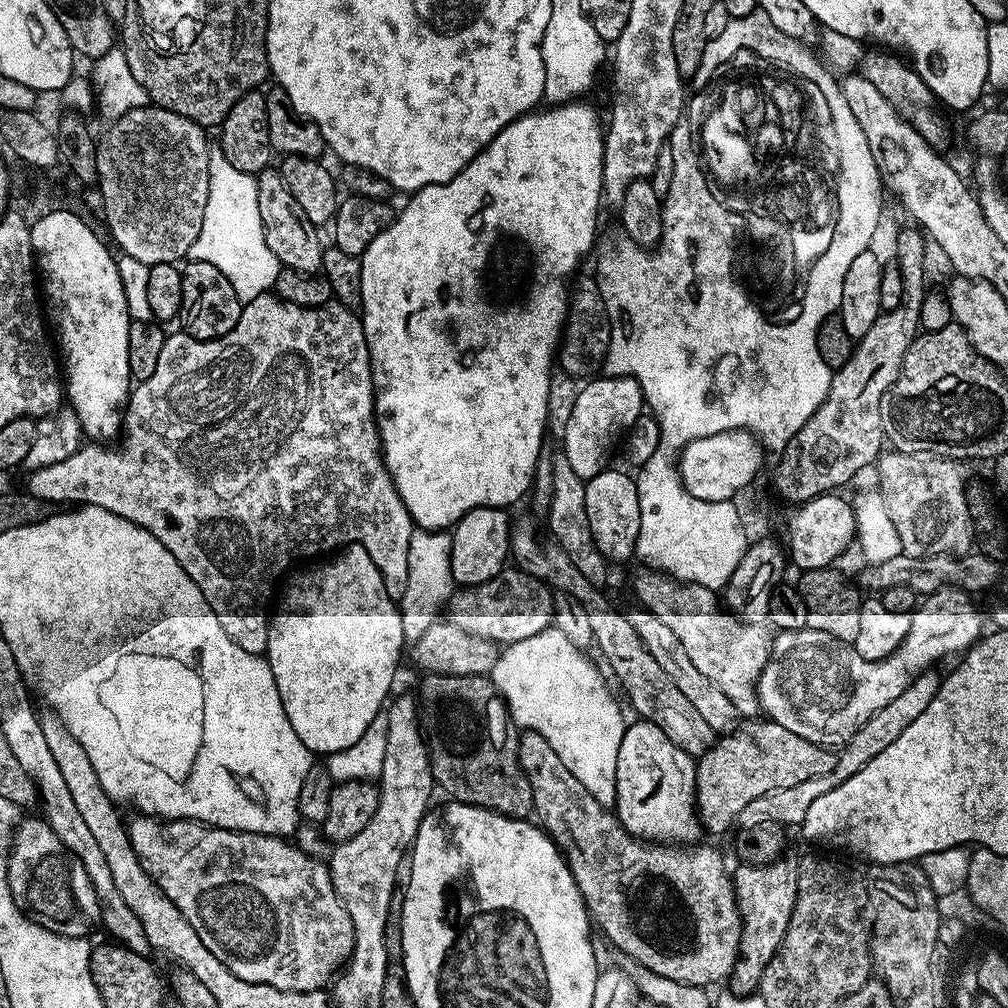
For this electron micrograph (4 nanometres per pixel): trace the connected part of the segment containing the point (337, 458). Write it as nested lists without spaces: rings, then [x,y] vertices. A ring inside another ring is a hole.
[[[265,294],[265,295],[263,295],[263,296],[259,296],[259,297],[258,297],[258,298],[254,298],[254,299],[253,299],[253,300],[250,300],[250,301],[247,301],[247,303],[245,303],[245,304],[244,304],[244,305],[243,305],[243,307],[241,307],[241,310],[240,310],[240,317],[239,317],[239,318],[238,318],[238,322],[237,322],[237,323],[236,323],[236,325],[235,325],[235,326],[234,326],[234,330],[230,330],[230,334],[226,334],[226,335],[225,335],[225,336],[220,336],[220,337],[218,337],[218,339],[216,339],[216,340],[194,340],[194,339],[192,339],[192,337],[191,337],[191,336],[189,336],[189,335],[188,335],[188,333],[187,333],[187,332],[185,332],[185,331],[183,331],[183,330],[177,330],[177,332],[176,332],[176,333],[174,333],[174,334],[173,334],[173,336],[172,336],[172,333],[171,333],[171,335],[169,335],[169,336],[168,336],[168,337],[167,337],[167,339],[165,339],[165,342],[164,342],[164,345],[163,345],[163,346],[162,346],[162,355],[161,355],[161,356],[159,356],[159,357],[158,357],[158,367],[156,367],[156,369],[154,369],[154,374],[150,374],[150,378],[146,378],[146,379],[145,379],[145,380],[142,380],[142,381],[139,381],[139,383],[137,383],[137,384],[136,384],[136,385],[135,385],[135,387],[133,387],[133,388],[132,388],[132,389],[131,389],[131,392],[130,392],[130,395],[129,395],[129,397],[128,397],[128,402],[127,402],[127,405],[126,405],[126,407],[125,407],[125,409],[124,409],[124,422],[123,422],[123,425],[122,425],[122,432],[123,432],[123,435],[124,435],[124,437],[123,437],[123,439],[121,439],[121,440],[120,440],[120,441],[119,441],[119,444],[120,444],[120,443],[121,443],[121,444],[120,444],[120,448],[112,448],[112,447],[116,447],[116,446],[109,446],[109,445],[108,445],[108,444],[107,444],[107,443],[104,443],[104,442],[88,442],[88,443],[85,443],[85,444],[84,444],[84,445],[83,445],[83,446],[81,446],[81,447],[80,447],[80,448],[79,448],[79,449],[78,449],[78,451],[76,451],[76,452],[75,452],[75,453],[74,453],[74,454],[70,454],[70,458],[66,458],[66,459],[65,459],[65,460],[63,460],[63,461],[62,461],[62,462],[54,462],[54,466],[42,466],[42,467],[41,467],[41,468],[33,468],[33,469],[31,469],[31,471],[29,471],[29,472],[28,472],[28,473],[27,473],[27,475],[28,475],[28,484],[26,484],[26,491],[28,491],[28,493],[30,493],[30,495],[32,495],[32,496],[37,496],[37,497],[38,497],[38,498],[42,498],[42,499],[43,499],[43,500],[50,500],[50,501],[52,501],[52,503],[53,503],[53,505],[56,505],[56,506],[83,506],[83,505],[85,505],[85,504],[89,504],[89,505],[90,505],[90,506],[98,506],[98,507],[99,507],[99,508],[101,508],[101,509],[102,509],[102,510],[110,510],[110,511],[111,511],[111,512],[113,512],[113,513],[114,513],[114,514],[118,514],[118,515],[119,515],[119,516],[121,516],[121,517],[122,517],[122,518],[126,518],[126,519],[127,519],[127,520],[129,520],[129,521],[130,521],[130,522],[134,522],[134,523],[135,523],[135,524],[137,524],[137,525],[138,525],[138,526],[142,526],[142,530],[146,530],[146,531],[147,531],[147,532],[148,532],[148,533],[149,533],[149,534],[150,534],[150,535],[153,535],[153,536],[154,536],[154,538],[156,538],[156,539],[157,539],[157,540],[158,540],[158,542],[162,542],[162,546],[166,546],[166,550],[170,550],[170,554],[174,554],[174,558],[178,558],[178,566],[182,566],[182,570],[186,570],[186,574],[190,574],[190,578],[194,578],[194,582],[195,582],[195,583],[196,583],[196,585],[197,585],[197,586],[198,586],[198,590],[202,590],[202,594],[203,594],[203,595],[204,595],[204,597],[205,597],[205,598],[206,598],[206,602],[210,602],[210,610],[214,610],[214,614],[218,614],[218,622],[222,622],[222,630],[226,630],[226,634],[230,634],[230,638],[234,638],[234,642],[238,642],[238,646],[242,646],[242,650],[246,650],[246,654],[254,654],[254,655],[255,655],[255,656],[264,656],[264,655],[265,655],[265,653],[267,653],[267,650],[268,650],[268,622],[269,622],[269,619],[270,619],[270,611],[269,611],[269,612],[268,612],[268,599],[270,599],[270,598],[271,598],[271,596],[272,596],[272,587],[274,587],[274,586],[275,586],[275,584],[276,584],[276,579],[278,579],[278,578],[279,578],[279,576],[280,576],[280,575],[282,575],[282,576],[281,576],[281,577],[283,577],[283,576],[284,576],[284,575],[285,575],[285,572],[284,572],[284,567],[286,567],[286,566],[287,566],[287,564],[288,564],[288,563],[290,563],[290,562],[291,562],[291,560],[296,560],[296,559],[298,559],[298,558],[299,558],[299,556],[312,556],[312,557],[308,557],[308,558],[316,558],[316,557],[319,557],[319,556],[316,556],[316,555],[318,555],[318,554],[319,554],[319,552],[328,552],[328,551],[330,551],[330,550],[331,550],[331,548],[333,548],[333,550],[336,550],[336,549],[339,549],[339,548],[340,548],[340,547],[341,547],[341,546],[347,546],[347,545],[349,545],[349,544],[361,544],[361,546],[363,546],[363,548],[364,548],[364,549],[365,549],[365,550],[366,550],[366,554],[370,554],[370,558],[374,558],[374,566],[378,566],[378,570],[379,570],[379,571],[380,571],[380,573],[381,573],[381,574],[382,574],[382,578],[383,578],[383,579],[384,579],[384,585],[385,585],[385,586],[386,586],[386,594],[387,594],[387,595],[388,595],[388,596],[389,596],[389,598],[390,598],[390,599],[392,599],[392,600],[395,600],[395,601],[397,601],[397,602],[398,602],[398,601],[400,601],[400,599],[401,599],[401,598],[402,598],[402,594],[406,594],[406,574],[410,574],[410,558],[409,558],[409,557],[408,557],[408,555],[409,555],[409,554],[410,554],[410,538],[411,538],[411,537],[412,537],[412,533],[413,533],[413,531],[414,531],[414,525],[413,525],[413,522],[412,522],[412,516],[411,516],[411,515],[410,515],[410,513],[409,513],[409,512],[408,512],[408,511],[407,511],[407,510],[406,510],[406,506],[405,506],[405,505],[404,505],[404,503],[403,503],[403,502],[402,502],[402,498],[401,498],[401,497],[400,497],[400,495],[399,495],[399,494],[398,494],[398,490],[397,490],[397,489],[396,489],[396,487],[395,487],[395,486],[394,486],[394,482],[393,482],[393,481],[392,481],[392,479],[391,479],[391,478],[390,478],[390,474],[389,474],[389,473],[388,473],[388,471],[387,471],[387,470],[386,470],[386,466],[385,466],[385,465],[384,465],[384,458],[383,458],[383,455],[382,455],[382,453],[381,453],[381,451],[380,451],[380,432],[379,432],[379,430],[378,430],[378,429],[376,429],[376,403],[375,403],[375,402],[374,402],[374,394],[373,394],[373,393],[372,393],[372,367],[371,367],[371,366],[370,366],[370,350],[369,350],[369,349],[368,349],[368,347],[367,347],[367,346],[366,346],[366,334],[365,334],[365,333],[364,333],[364,321],[363,321],[363,319],[361,319],[361,317],[360,317],[360,316],[359,316],[359,315],[357,315],[357,313],[356,313],[356,312],[355,312],[355,311],[353,311],[353,309],[350,309],[350,308],[344,308],[344,307],[343,307],[343,306],[341,306],[341,304],[337,304],[337,303],[335,303],[335,302],[329,302],[329,303],[327,303],[327,304],[319,304],[319,306],[318,306],[318,307],[316,307],[316,308],[303,308],[303,307],[302,307],[302,306],[298,306],[298,305],[297,305],[297,304],[292,304],[292,303],[290,303],[290,301],[288,301],[288,300],[282,300],[282,299],[280,299],[280,297],[279,297],[279,296],[277,296],[277,295],[275,295],[275,294]]]

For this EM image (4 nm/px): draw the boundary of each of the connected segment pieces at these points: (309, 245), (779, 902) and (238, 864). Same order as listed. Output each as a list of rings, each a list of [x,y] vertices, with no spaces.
[[[265,170],[256,176],[258,186],[258,214],[262,214],[262,230],[266,238],[266,246],[270,246],[270,254],[278,258],[281,266],[292,268],[296,272],[312,274],[320,268],[322,243],[315,236],[313,225],[300,212],[294,202],[290,190],[286,190],[286,182],[279,171]]]
[[[781,858],[771,864],[741,863],[739,867],[732,876],[732,887],[736,889],[736,905],[740,908],[740,949],[730,977],[730,988],[737,996],[751,996],[759,989],[762,974],[782,946],[786,926],[790,926],[790,914],[798,894],[800,865],[795,859]]]
[[[143,814],[135,817],[137,820],[128,820],[126,829],[128,838],[132,843],[134,854],[142,864],[142,870],[150,874],[150,878],[178,906],[178,910],[194,926],[202,946],[230,970],[238,978],[255,984],[274,986],[278,990],[294,990],[295,992],[319,992],[325,986],[333,983],[334,977],[347,965],[348,957],[352,955],[354,946],[354,926],[350,922],[350,916],[346,914],[344,904],[338,898],[332,886],[332,873],[329,865],[312,856],[307,856],[300,848],[288,844],[287,839],[279,836],[267,836],[266,834],[254,834],[253,832],[235,832],[229,828],[216,828],[213,824],[201,824],[199,820],[161,820],[155,816]]]

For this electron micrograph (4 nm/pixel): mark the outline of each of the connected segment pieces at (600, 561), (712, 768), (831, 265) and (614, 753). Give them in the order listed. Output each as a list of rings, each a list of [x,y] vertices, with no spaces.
[[[562,450],[552,452],[554,466],[554,490],[550,496],[550,506],[546,513],[548,528],[552,531],[551,539],[557,542],[566,552],[567,558],[578,568],[594,585],[603,585],[604,575],[610,568],[609,561],[598,550],[594,542],[594,534],[590,534],[590,518],[586,518],[586,481],[574,474],[570,462],[566,462],[566,454]]]
[[[748,718],[739,726],[733,727],[727,734],[721,735],[719,739],[712,744],[711,747],[705,749],[696,760],[696,815],[700,818],[703,831],[708,832],[712,836],[720,836],[734,821],[739,817],[742,810],[746,810],[746,806],[750,806],[750,802],[754,802],[754,798],[762,798],[762,794],[766,794],[770,790],[782,790],[786,786],[798,786],[798,782],[810,782],[810,778],[822,778],[822,774],[830,774],[834,763],[834,756],[825,745],[815,744],[806,738],[798,738],[798,734],[794,734],[791,730],[786,730],[786,726],[778,726],[773,720],[767,718]]]
[[[754,10],[737,20],[729,19],[726,30],[722,30],[722,34],[709,39],[702,56],[702,66],[712,67],[713,64],[723,61],[725,57],[729,57],[741,45],[749,45],[751,48],[772,54],[776,60],[783,61],[785,65],[791,65],[792,69],[804,72],[805,75],[813,76],[815,84],[818,85],[819,89],[824,90],[824,95],[828,98],[828,111],[835,117],[837,140],[839,147],[842,149],[843,173],[840,179],[839,189],[840,216],[838,227],[833,230],[831,248],[828,248],[828,256],[824,256],[824,260],[820,260],[820,264],[816,264],[816,272],[812,272],[812,284],[808,288],[808,305],[804,307],[804,316],[800,319],[800,324],[792,324],[792,328],[768,328],[768,324],[764,324],[764,320],[760,320],[760,316],[756,316],[756,308],[752,308],[752,304],[748,304],[748,300],[744,300],[744,293],[740,292],[735,286],[729,285],[728,267],[730,258],[728,257],[727,248],[730,230],[728,230],[728,220],[724,214],[712,205],[712,196],[708,196],[708,192],[704,188],[704,180],[701,180],[699,173],[693,172],[691,167],[677,164],[674,168],[674,178],[670,181],[670,190],[662,200],[662,207],[664,209],[664,213],[662,214],[662,238],[655,250],[648,251],[640,248],[627,238],[621,239],[622,242],[617,248],[604,248],[601,250],[600,257],[596,260],[594,279],[598,290],[602,294],[602,302],[606,306],[608,321],[610,322],[610,346],[604,359],[602,372],[606,376],[633,376],[638,382],[638,386],[642,386],[642,394],[644,395],[647,411],[656,419],[660,427],[659,455],[661,457],[668,456],[671,452],[672,455],[679,453],[680,449],[686,447],[691,440],[713,436],[719,432],[734,432],[737,430],[752,433],[769,453],[779,454],[784,451],[784,448],[790,442],[790,438],[794,438],[794,434],[798,434],[798,430],[802,430],[802,426],[806,426],[810,414],[814,414],[814,410],[818,410],[818,406],[822,406],[825,391],[832,381],[832,372],[825,369],[822,358],[816,355],[816,331],[822,321],[827,320],[833,314],[839,313],[840,303],[842,302],[842,282],[846,282],[846,270],[850,270],[850,265],[853,264],[854,258],[858,258],[858,254],[869,251],[873,247],[872,239],[875,238],[876,227],[880,224],[880,192],[882,193],[880,171],[874,162],[874,154],[870,154],[870,146],[866,142],[864,131],[858,127],[858,121],[855,120],[850,106],[846,103],[846,98],[842,94],[837,77],[832,77],[804,49],[807,47],[801,41],[782,34],[782,30],[778,30],[778,26],[774,26],[774,22],[770,22],[770,18],[766,18],[766,14],[759,10]]]
[[[549,626],[522,642],[507,645],[501,651],[496,665],[492,667],[490,679],[500,697],[508,706],[508,715],[512,717],[517,729],[537,732],[550,742],[554,754],[562,758],[566,770],[598,798],[602,807],[611,809],[616,802],[616,771],[618,770],[618,746],[626,727],[626,719],[620,713],[620,704],[612,697],[604,676],[587,660],[588,657],[578,646],[574,646],[562,630]]]

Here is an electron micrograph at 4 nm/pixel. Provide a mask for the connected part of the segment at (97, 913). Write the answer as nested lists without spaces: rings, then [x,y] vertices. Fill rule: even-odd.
[[[42,818],[36,820],[21,819],[14,829],[12,846],[8,853],[8,881],[10,894],[25,916],[46,930],[54,930],[63,936],[87,937],[92,927],[101,923],[100,899],[86,874],[80,859],[65,848],[58,834],[52,832]]]

